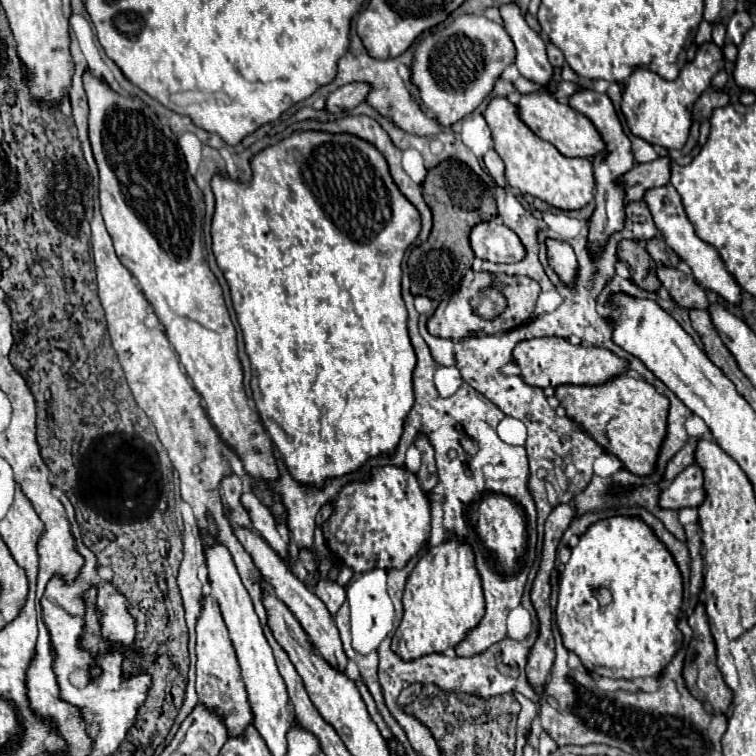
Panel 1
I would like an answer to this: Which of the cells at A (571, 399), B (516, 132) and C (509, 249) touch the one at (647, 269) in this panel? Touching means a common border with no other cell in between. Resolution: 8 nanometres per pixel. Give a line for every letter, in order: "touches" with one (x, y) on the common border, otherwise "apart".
A: apart
B: apart
C: apart

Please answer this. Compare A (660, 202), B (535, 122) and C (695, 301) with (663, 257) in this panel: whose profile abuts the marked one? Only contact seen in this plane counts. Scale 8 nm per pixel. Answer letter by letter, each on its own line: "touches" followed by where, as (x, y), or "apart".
A: touches (672, 249)
B: apart
C: touches (668, 266)

